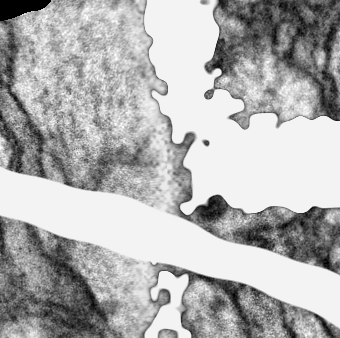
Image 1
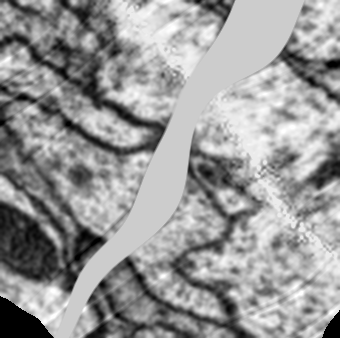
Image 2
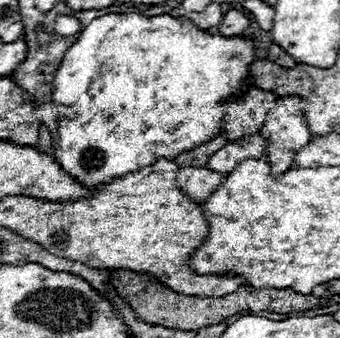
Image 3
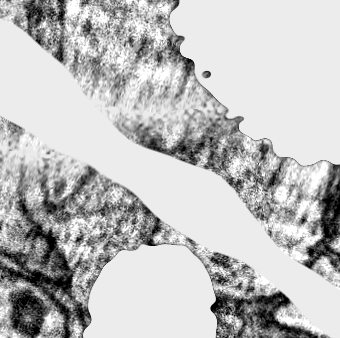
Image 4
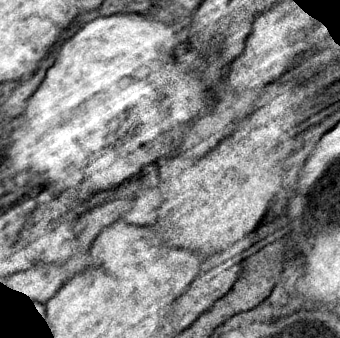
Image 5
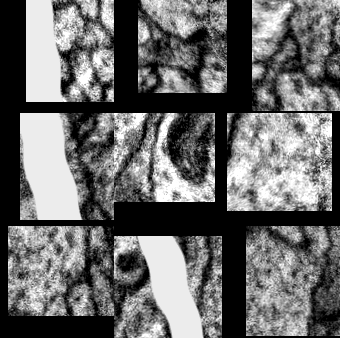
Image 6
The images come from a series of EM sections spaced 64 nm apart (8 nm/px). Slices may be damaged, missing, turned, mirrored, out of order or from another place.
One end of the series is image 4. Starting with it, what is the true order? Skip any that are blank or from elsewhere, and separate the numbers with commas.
4, 1, 3, 6, 5, 2

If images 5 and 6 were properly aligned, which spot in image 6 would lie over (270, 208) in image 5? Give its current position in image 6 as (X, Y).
(313, 312)

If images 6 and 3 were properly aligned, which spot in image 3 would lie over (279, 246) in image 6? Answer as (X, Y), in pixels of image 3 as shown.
(199, 242)

